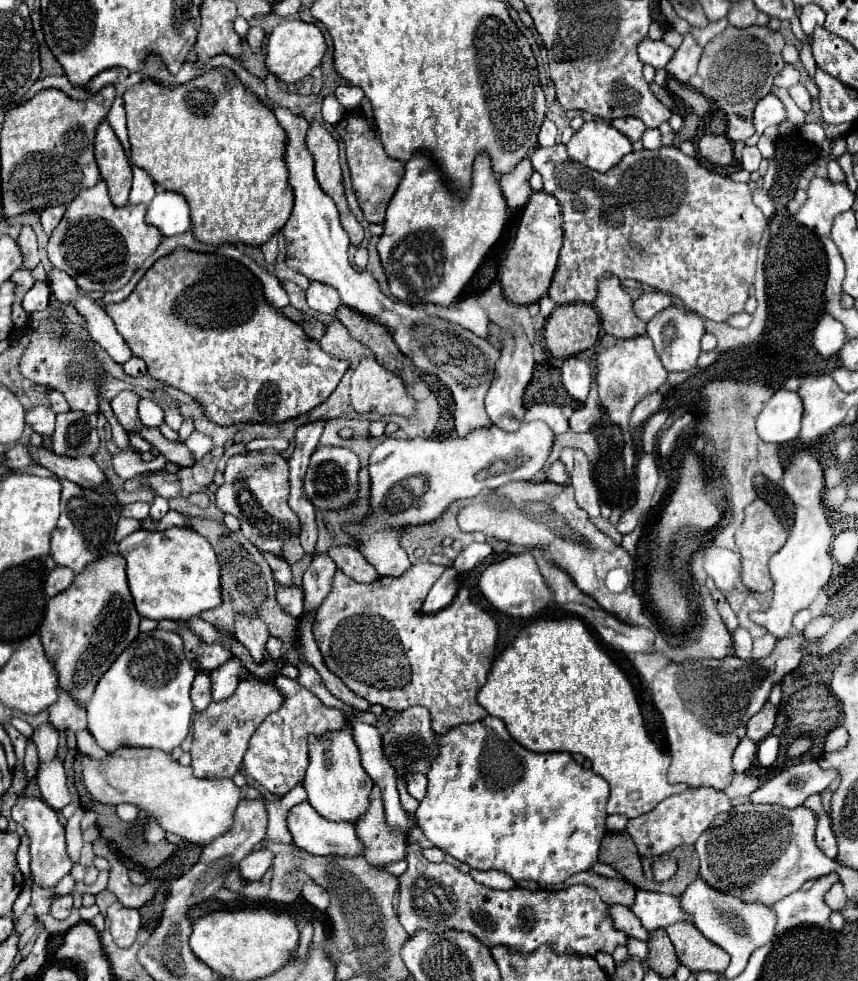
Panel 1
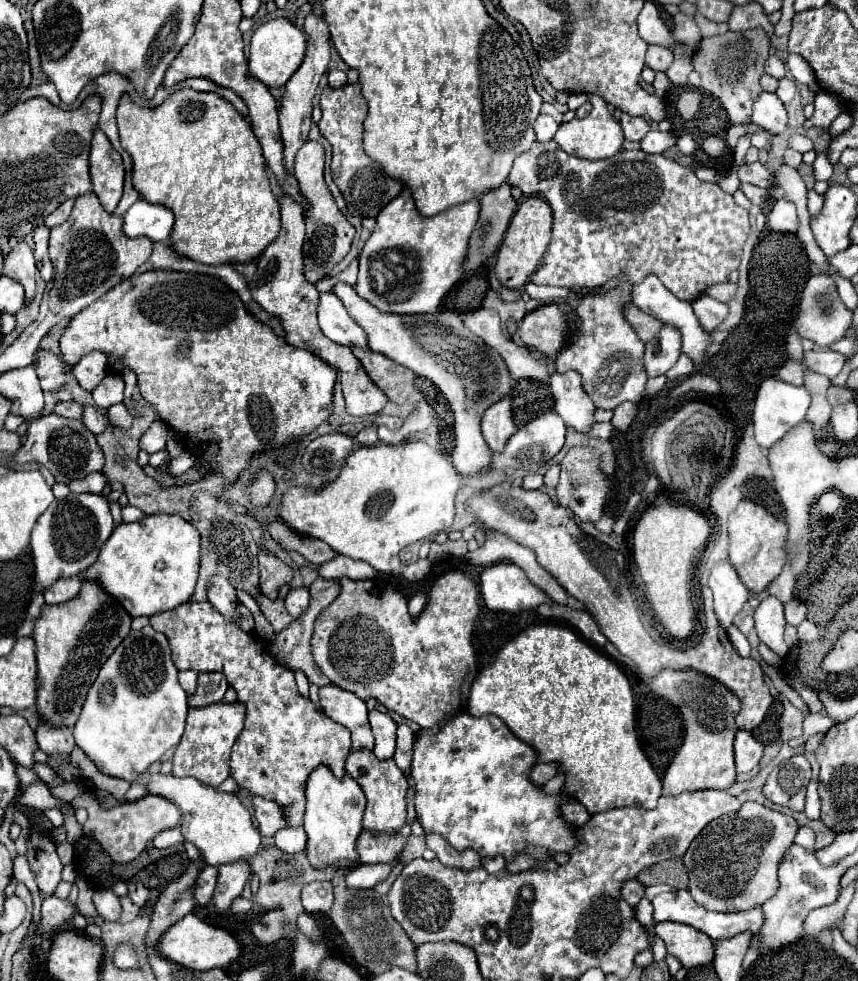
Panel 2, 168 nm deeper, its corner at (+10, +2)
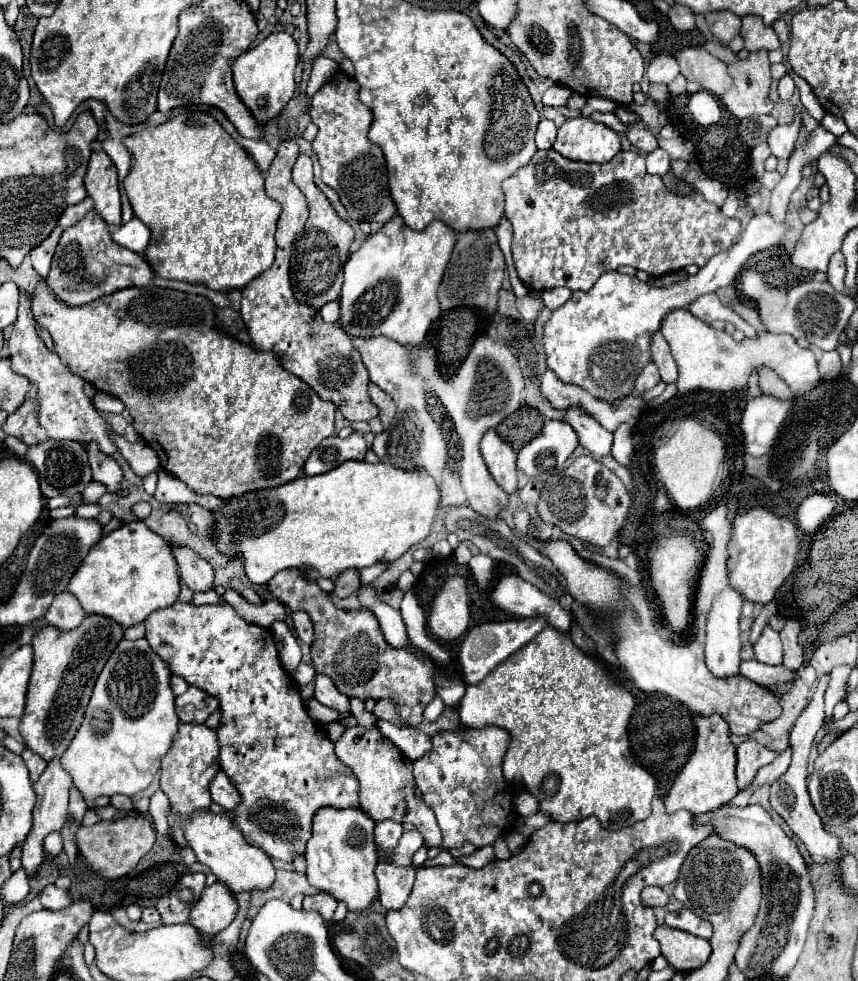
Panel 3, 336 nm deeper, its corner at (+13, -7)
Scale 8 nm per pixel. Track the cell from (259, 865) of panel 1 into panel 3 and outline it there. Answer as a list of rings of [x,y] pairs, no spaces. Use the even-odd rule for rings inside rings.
[[[217,881],[205,887],[199,903],[191,911],[191,925],[203,935],[217,935],[223,931],[237,915],[237,899],[231,895],[231,889]]]

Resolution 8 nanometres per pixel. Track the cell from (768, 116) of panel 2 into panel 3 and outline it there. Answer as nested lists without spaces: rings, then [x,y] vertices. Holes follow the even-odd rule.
[[[799,123],[777,125],[767,133],[767,145],[777,159],[787,159],[795,149],[795,139],[799,133]]]

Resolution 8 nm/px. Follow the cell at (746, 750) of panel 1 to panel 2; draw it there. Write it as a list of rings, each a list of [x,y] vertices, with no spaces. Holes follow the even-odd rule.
[[[738,730],[736,742],[734,742],[734,752],[736,752],[738,774],[746,774],[760,764],[760,758],[764,754],[764,744],[754,734]]]

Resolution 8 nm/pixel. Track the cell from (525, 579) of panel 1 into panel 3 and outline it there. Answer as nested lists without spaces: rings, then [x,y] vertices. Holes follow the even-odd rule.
[[[505,575],[495,581],[489,591],[489,597],[495,607],[515,617],[547,617],[549,625],[569,633],[569,625],[573,615],[563,611],[555,599],[549,599],[543,591],[523,581],[517,575]]]

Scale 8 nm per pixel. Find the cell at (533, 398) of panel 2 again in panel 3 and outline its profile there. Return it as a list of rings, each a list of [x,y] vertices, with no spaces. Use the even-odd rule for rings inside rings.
[[[523,405],[497,425],[497,433],[507,439],[507,443],[511,443],[515,451],[519,451],[525,443],[529,443],[529,439],[533,439],[543,429],[543,423],[545,421],[535,407]]]

